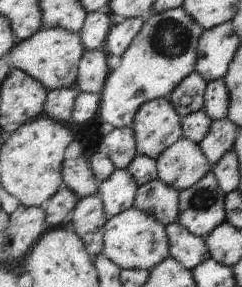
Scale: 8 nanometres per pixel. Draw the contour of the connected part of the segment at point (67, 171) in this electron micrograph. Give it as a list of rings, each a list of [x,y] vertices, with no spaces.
[[[84,156],[67,159],[63,165],[63,178],[66,187],[81,198],[98,195],[100,180],[91,168],[91,163]]]

